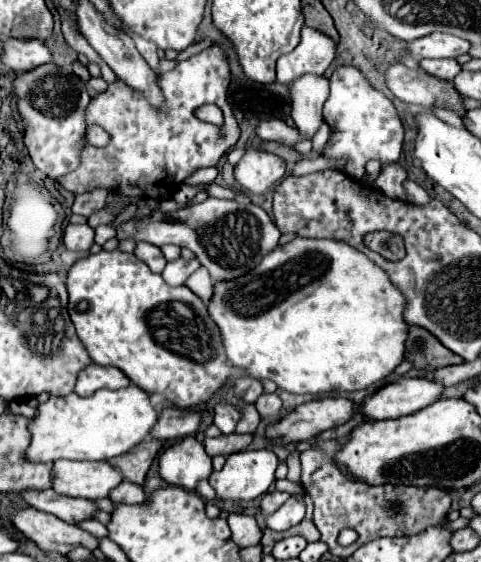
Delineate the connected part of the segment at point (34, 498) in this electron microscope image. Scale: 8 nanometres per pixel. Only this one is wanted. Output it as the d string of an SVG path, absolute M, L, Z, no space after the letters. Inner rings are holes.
M49 488L49 490L21 490L19 496L29 506L33 506L41 512L55 514L55 516L63 518L65 522L71 522L71 524L77 524L77 522L89 518L89 514L93 510L97 510L95 502L89 502L83 498L63 496L63 494L57 494L53 488Z

